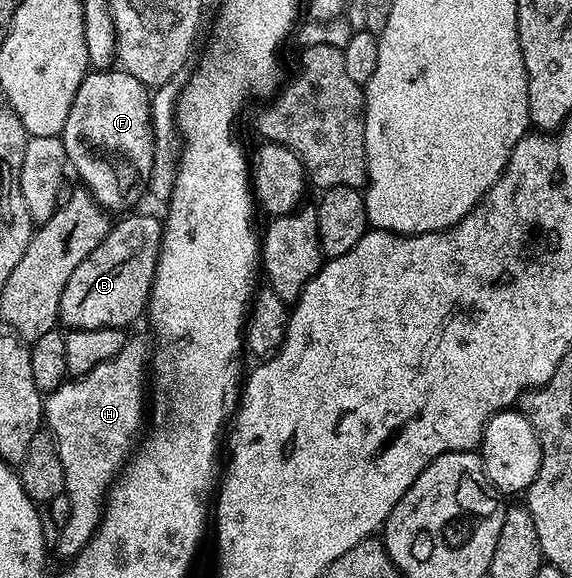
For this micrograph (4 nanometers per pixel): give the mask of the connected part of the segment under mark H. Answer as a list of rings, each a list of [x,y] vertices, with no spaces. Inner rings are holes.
[[[106,361],[85,375],[71,377],[46,394],[43,402],[45,425],[55,438],[57,455],[61,455],[61,467],[65,471],[63,491],[71,504],[69,523],[58,530],[59,553],[66,559],[75,558],[99,528],[107,491],[127,464],[140,436],[143,391],[145,381],[119,381],[119,375],[115,375]]]

